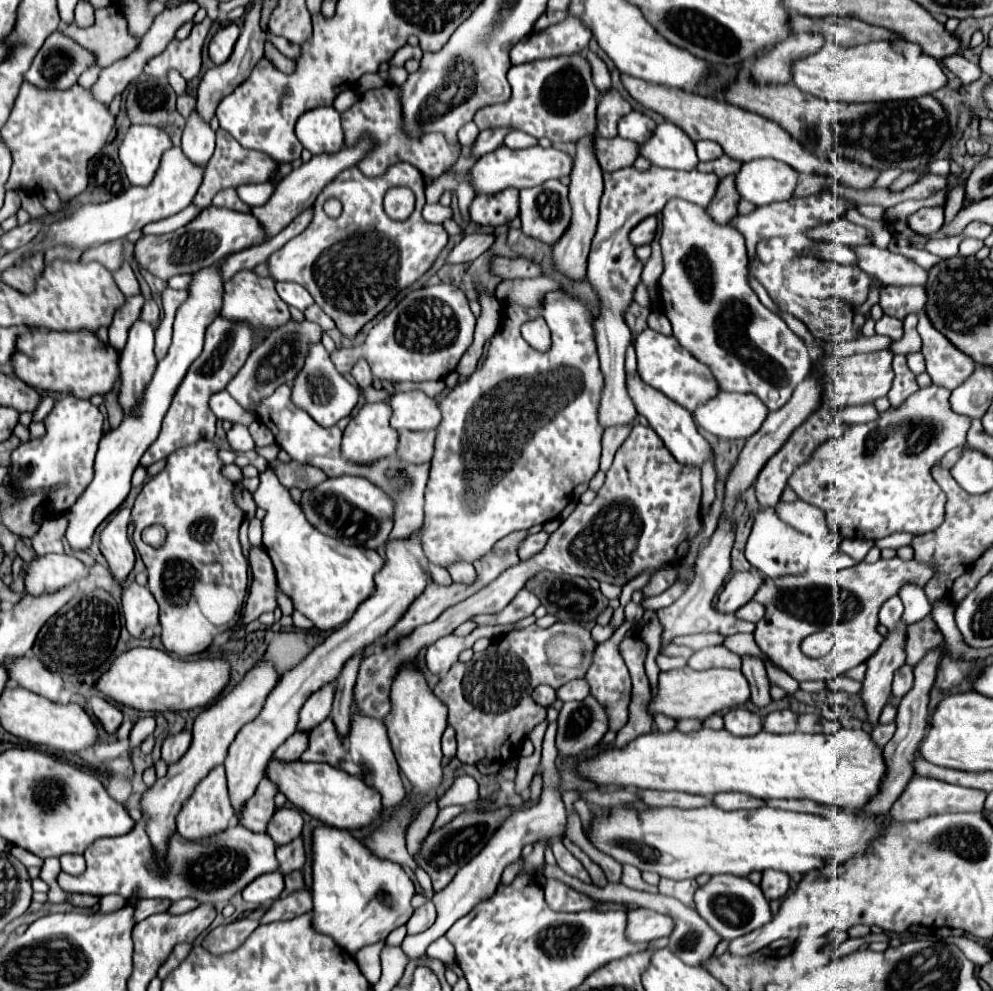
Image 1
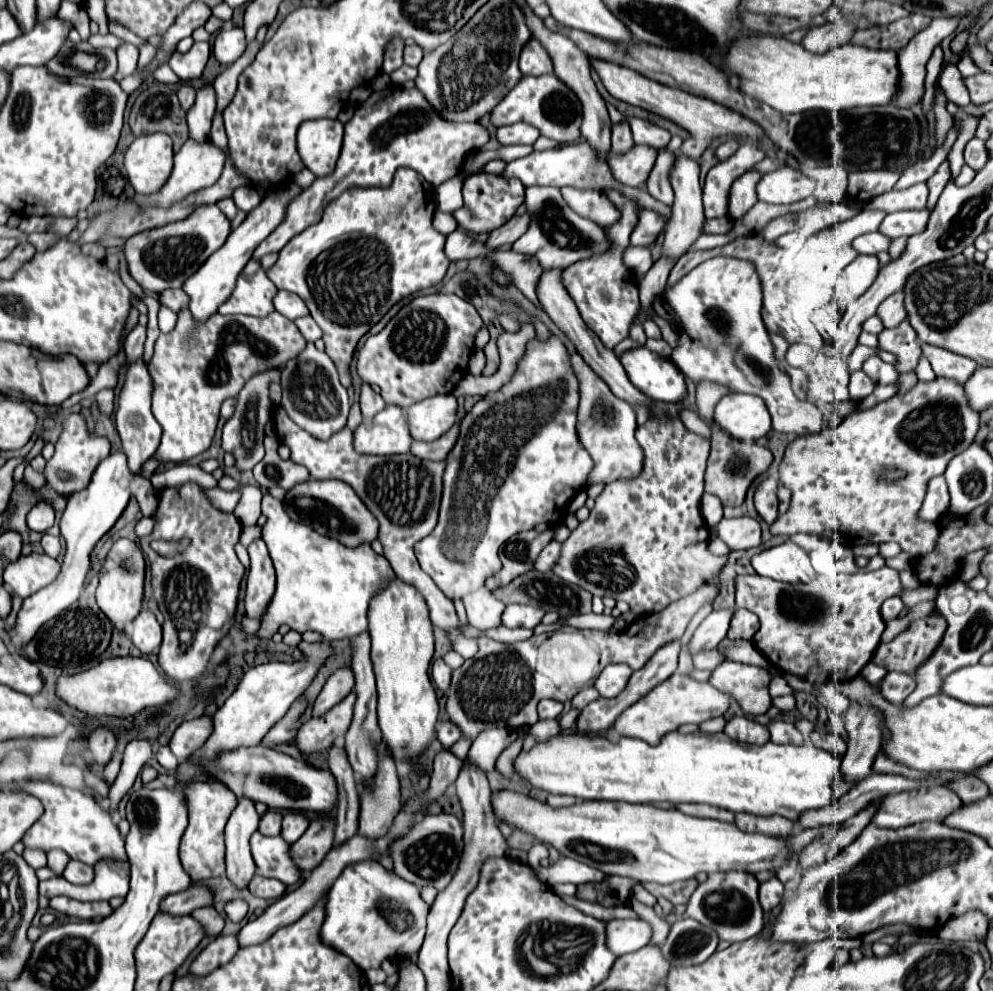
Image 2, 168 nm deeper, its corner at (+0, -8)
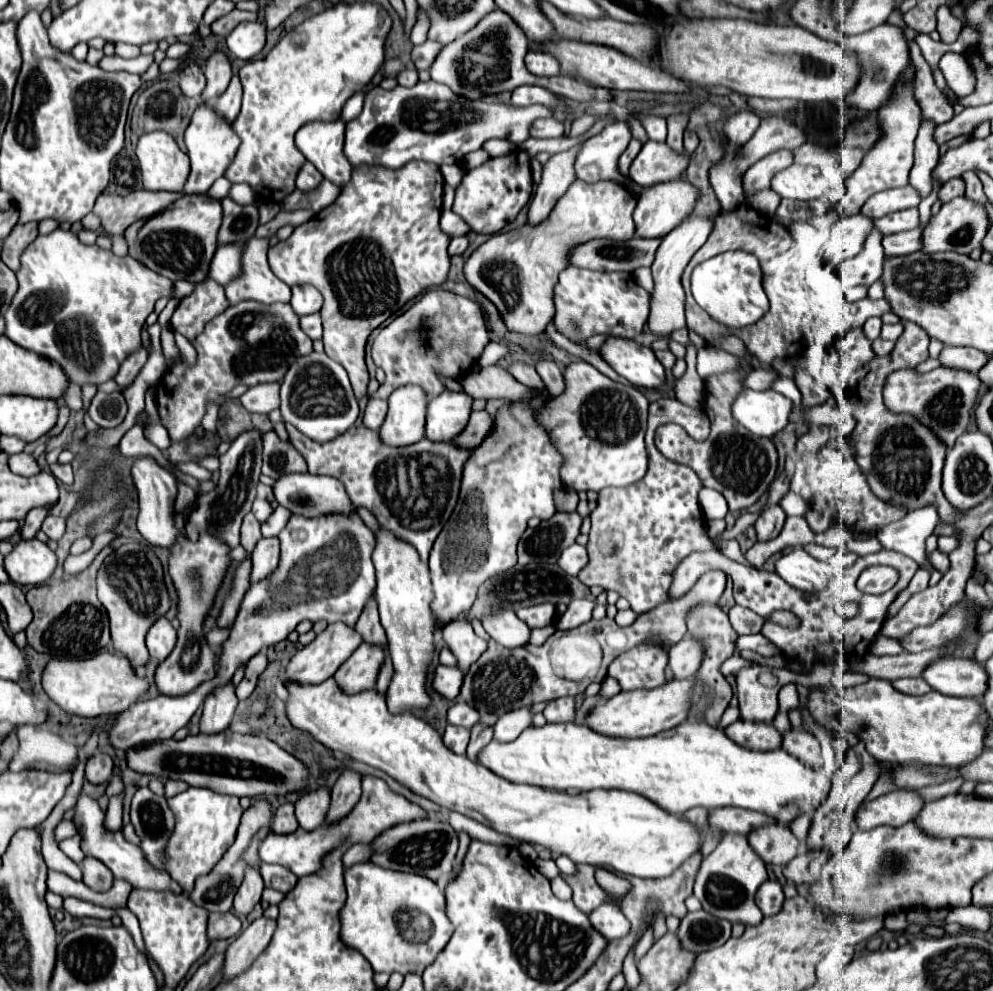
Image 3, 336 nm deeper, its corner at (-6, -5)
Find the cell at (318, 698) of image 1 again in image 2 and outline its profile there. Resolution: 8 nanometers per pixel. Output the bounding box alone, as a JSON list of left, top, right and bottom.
[312,667,354,717]

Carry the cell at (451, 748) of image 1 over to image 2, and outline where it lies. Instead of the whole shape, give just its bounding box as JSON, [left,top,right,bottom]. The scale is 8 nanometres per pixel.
[438,721,460,749]

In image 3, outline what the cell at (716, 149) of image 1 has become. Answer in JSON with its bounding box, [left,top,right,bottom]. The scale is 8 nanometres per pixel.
[724,110,760,144]

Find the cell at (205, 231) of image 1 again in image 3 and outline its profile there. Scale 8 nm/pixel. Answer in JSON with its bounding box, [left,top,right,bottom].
[124,194,222,282]

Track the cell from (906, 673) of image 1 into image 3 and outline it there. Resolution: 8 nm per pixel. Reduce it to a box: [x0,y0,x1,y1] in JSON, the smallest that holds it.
[892,678,932,696]

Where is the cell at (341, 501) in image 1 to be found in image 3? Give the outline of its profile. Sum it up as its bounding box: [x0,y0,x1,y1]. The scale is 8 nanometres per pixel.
[272,474,354,518]

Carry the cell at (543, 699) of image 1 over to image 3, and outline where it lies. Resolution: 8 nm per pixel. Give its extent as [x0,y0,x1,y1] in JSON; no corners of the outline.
[544,696,574,722]

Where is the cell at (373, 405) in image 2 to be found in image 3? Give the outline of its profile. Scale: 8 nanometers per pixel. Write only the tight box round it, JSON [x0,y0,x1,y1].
[364,400,388,430]

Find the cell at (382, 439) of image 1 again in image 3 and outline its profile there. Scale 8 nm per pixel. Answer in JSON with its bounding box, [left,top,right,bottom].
[380,386,426,446]

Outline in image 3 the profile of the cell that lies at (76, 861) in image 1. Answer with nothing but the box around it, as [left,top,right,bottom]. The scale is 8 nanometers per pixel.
[82,856,114,892]

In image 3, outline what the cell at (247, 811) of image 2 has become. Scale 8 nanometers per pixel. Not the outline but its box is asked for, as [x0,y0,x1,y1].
[234,868,264,916]

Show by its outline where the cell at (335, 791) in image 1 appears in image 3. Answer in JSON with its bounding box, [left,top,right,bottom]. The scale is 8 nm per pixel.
[126,730,306,796]

